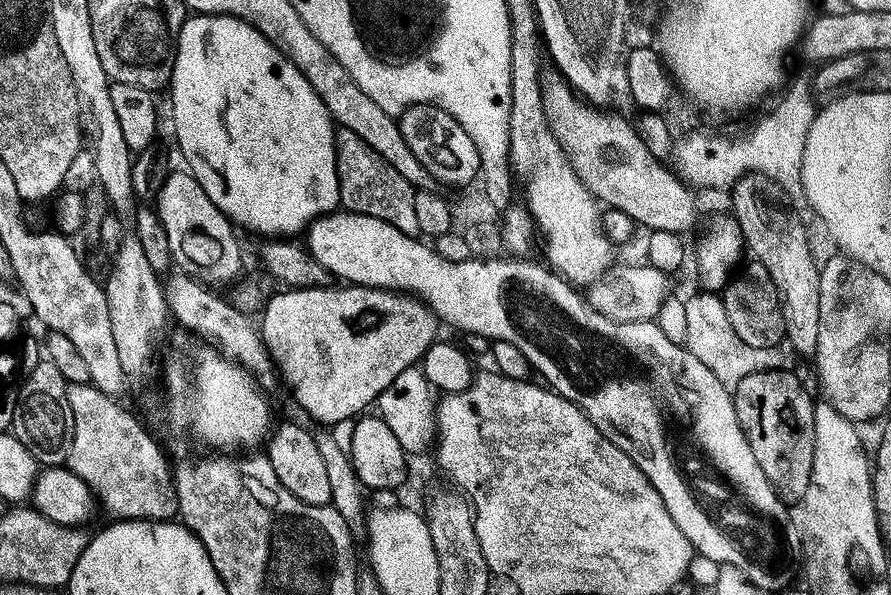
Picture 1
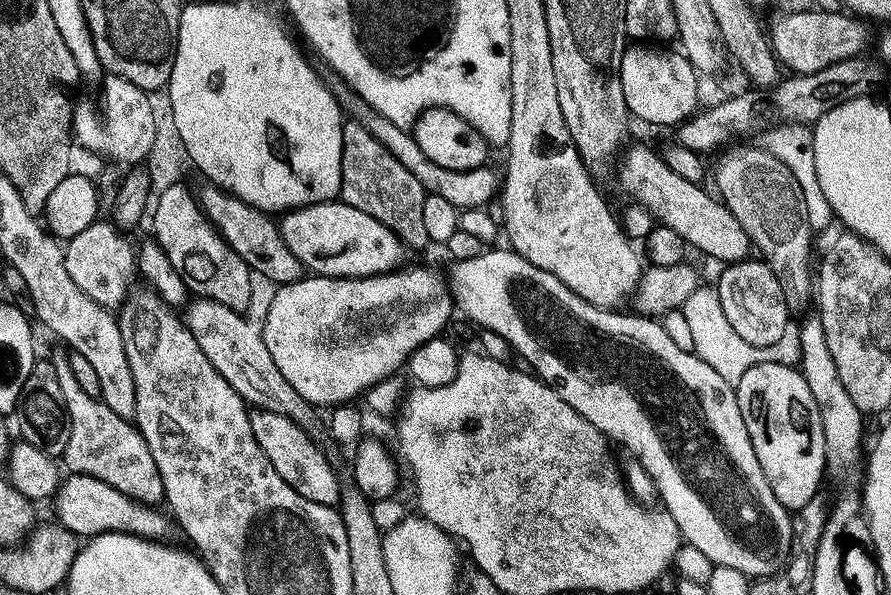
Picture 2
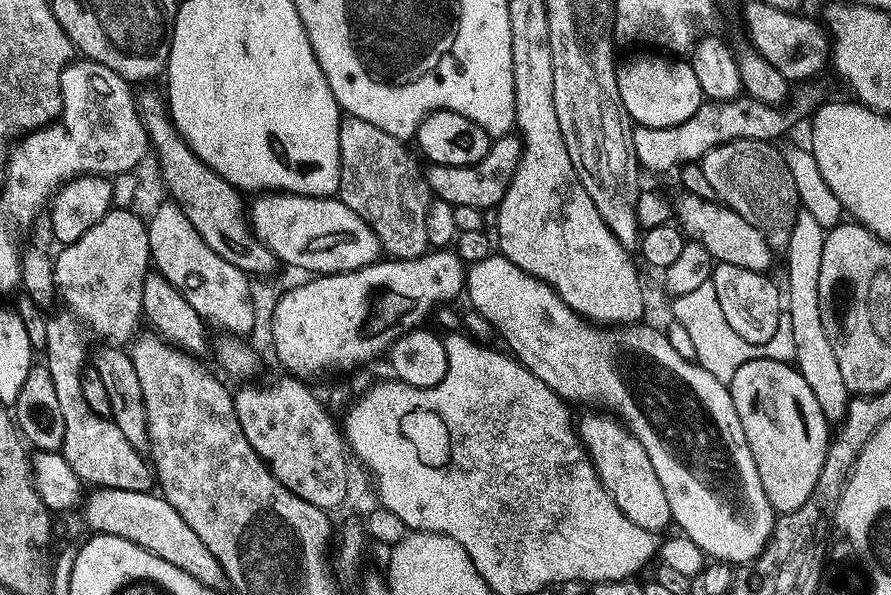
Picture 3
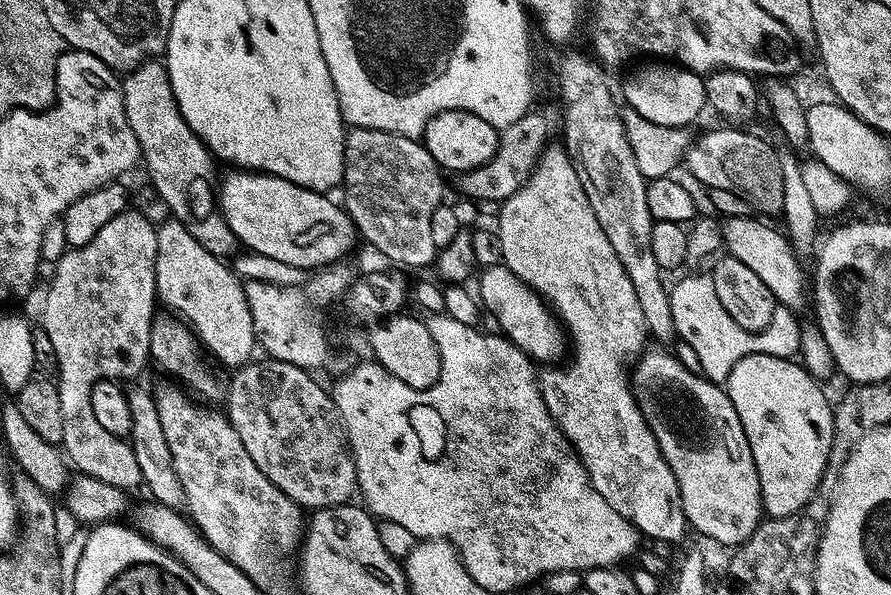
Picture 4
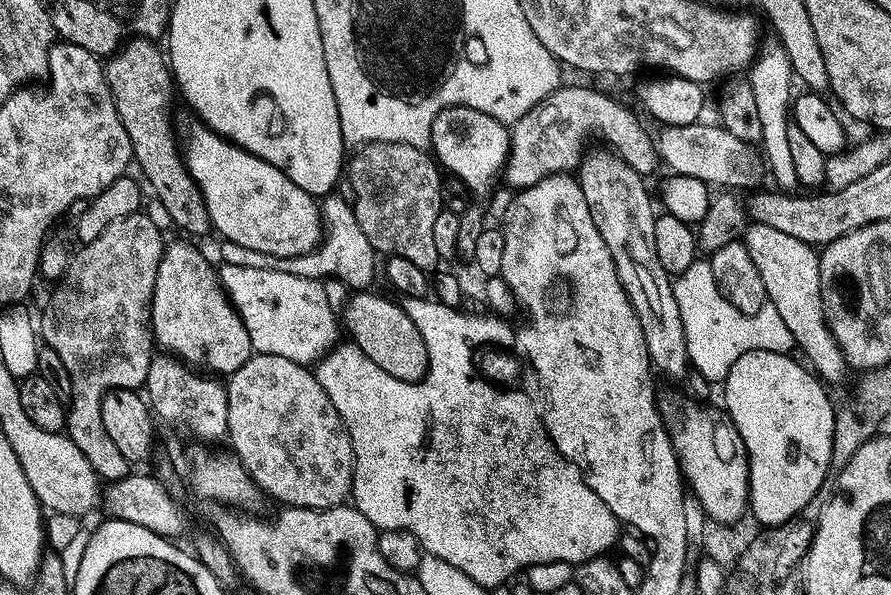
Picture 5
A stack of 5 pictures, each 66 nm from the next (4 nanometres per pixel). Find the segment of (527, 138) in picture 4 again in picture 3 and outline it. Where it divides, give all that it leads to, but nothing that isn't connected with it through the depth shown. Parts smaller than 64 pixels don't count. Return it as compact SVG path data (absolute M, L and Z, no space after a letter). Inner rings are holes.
M519 135L497 136L488 145L488 153L470 166L442 166L429 163L426 168L428 188L433 197L445 200L457 210L463 208L495 209L502 202L520 161L522 141Z

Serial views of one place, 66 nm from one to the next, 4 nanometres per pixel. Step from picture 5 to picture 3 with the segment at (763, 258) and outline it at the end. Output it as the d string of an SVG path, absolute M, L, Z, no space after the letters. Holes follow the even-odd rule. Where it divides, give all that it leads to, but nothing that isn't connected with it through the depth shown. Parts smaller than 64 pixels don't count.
M688 192L674 200L674 216L684 236L706 246L716 264L733 264L746 270L767 273L772 264L774 250L766 242L762 230L758 230L758 226L750 226L750 222L746 222L742 214L725 208L715 199L707 199L703 200L702 197Z

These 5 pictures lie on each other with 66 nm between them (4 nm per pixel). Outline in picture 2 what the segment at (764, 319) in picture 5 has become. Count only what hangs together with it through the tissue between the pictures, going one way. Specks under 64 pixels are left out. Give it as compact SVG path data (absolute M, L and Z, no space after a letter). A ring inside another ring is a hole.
M715 287L696 288L694 294L690 294L690 298L686 298L682 315L684 315L684 324L688 327L688 336L692 339L691 351L700 356L702 362L706 362L706 366L718 370L718 374L722 374L722 378L726 378L728 384L736 385L742 378L742 374L746 374L746 370L750 370L750 366L758 366L762 362L793 366L800 363L799 323L790 322L786 326L785 332L782 333L782 338L778 338L778 342L774 342L770 346L754 346L750 342L746 342L746 338L734 334L734 326L730 326L730 322L726 322L726 314L722 314L722 302L718 302Z

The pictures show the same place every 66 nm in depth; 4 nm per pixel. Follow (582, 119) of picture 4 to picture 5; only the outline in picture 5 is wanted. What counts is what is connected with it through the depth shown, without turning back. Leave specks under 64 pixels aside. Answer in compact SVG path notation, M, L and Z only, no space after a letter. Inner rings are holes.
M585 151L578 169L578 179L586 197L590 218L606 248L610 250L619 281L638 314L651 365L668 376L678 378L688 370L689 365L685 331L682 330L678 304L674 299L671 275L662 266L656 251L656 210L645 186L647 183L640 173L615 152L592 151Z

